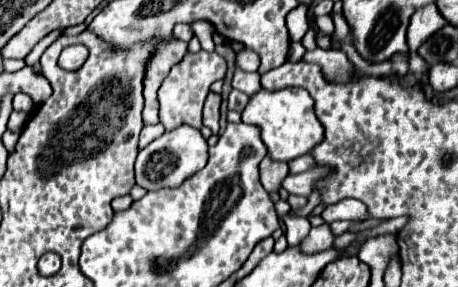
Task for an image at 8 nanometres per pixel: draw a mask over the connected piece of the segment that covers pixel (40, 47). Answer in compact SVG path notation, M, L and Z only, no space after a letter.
M58 29L58 31L52 31L50 35L46 35L46 37L44 37L44 39L42 39L42 41L40 41L40 43L38 43L38 45L36 45L32 51L30 51L30 55L26 57L26 65L36 63L36 61L40 59L40 55L44 53L44 49L46 49L50 43L54 43L54 41L56 41L60 35L62 35L62 31L60 31L60 29Z

